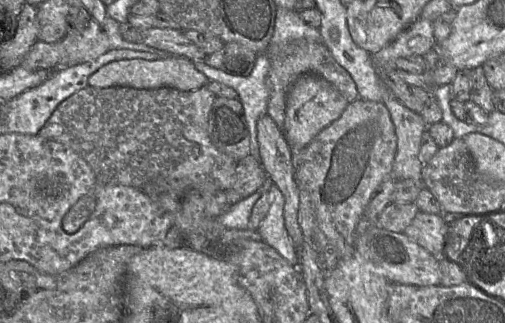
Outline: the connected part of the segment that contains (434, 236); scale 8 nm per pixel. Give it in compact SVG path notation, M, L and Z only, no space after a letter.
M418 212L404 230L410 240L418 244L435 257L441 257L441 250L446 244L448 224L440 214Z

